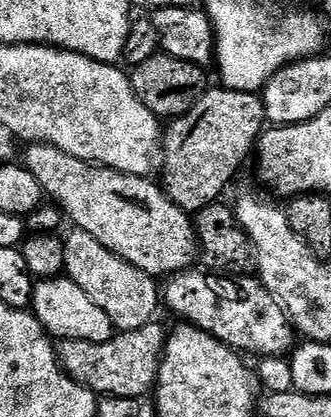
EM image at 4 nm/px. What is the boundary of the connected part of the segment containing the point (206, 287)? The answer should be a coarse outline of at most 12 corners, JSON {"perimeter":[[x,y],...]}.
{"perimeter":[[199,267],[165,305],[240,354],[296,348],[287,313],[254,276]]}

